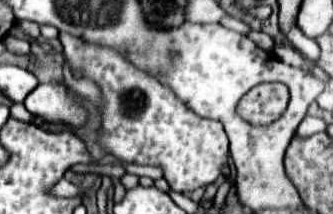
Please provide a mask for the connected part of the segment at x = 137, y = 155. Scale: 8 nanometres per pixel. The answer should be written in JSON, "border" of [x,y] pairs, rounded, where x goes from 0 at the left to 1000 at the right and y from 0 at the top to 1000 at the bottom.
{"border":[[[183,150],[177,178],[189,243],[213,290],[213,327],[243,318],[309,430],[303,673],[327,720],[375,757],[477,776],[514,888],[532,897],[568,897],[640,860],[670,813],[664,794],[688,757],[688,664],[658,561],[586,542],[586,523],[574,523],[514,411],[411,327],[339,224],[261,196],[207,150]]]}

